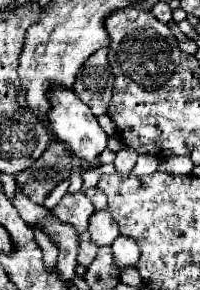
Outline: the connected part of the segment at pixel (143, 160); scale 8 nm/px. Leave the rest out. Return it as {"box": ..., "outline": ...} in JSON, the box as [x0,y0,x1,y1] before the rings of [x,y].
{"box":[131,156,157,176],"outline":[[[139,156],[135,168],[131,170],[133,176],[143,176],[143,174],[151,174],[157,170],[157,158],[151,158],[151,156]]]}

